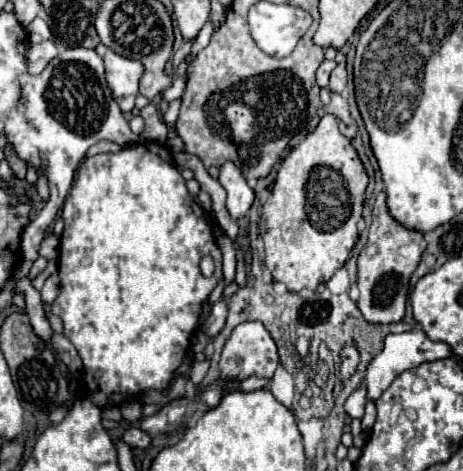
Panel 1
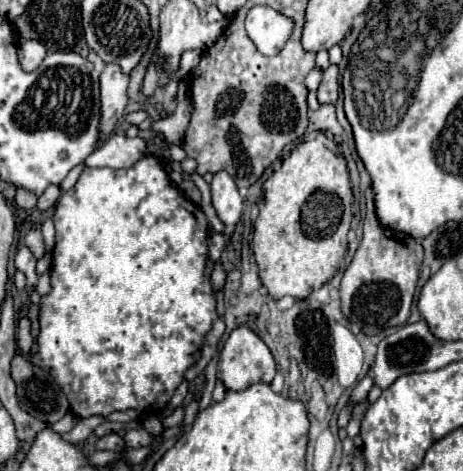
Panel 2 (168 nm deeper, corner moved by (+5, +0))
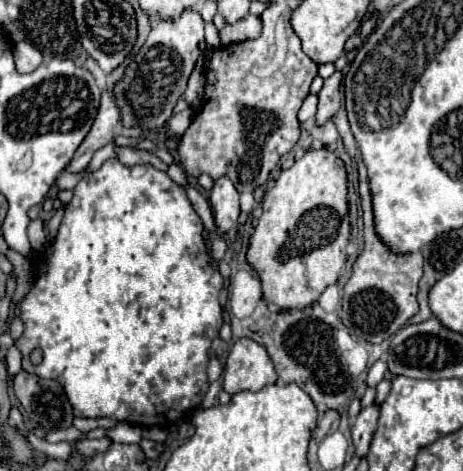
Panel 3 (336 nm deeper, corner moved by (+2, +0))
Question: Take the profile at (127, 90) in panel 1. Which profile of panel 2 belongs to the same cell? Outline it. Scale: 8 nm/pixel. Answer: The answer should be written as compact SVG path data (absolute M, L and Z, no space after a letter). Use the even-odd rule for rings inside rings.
M107 64L101 72L101 122L99 122L99 144L111 136L123 110L127 106L127 84L129 76L119 66Z

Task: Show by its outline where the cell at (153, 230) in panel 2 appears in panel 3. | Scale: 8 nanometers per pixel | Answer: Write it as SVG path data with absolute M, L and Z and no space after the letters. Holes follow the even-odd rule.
M116 158L106 160L98 170L84 174L80 182L74 188L72 200L64 206L64 216L58 228L58 234L54 238L54 254L42 264L42 274L38 274L32 290L22 300L22 322L24 322L24 334L16 340L18 350L22 352L22 368L30 374L36 374L40 378L52 378L58 380L66 396L74 408L74 416L84 418L98 418L108 416L116 418L120 422L132 422L132 424L146 424L146 426L168 426L182 418L188 410L198 408L202 402L202 396L208 390L208 350L212 340L218 336L220 326L224 322L222 318L222 306L220 306L220 290L222 290L222 276L218 272L216 262L212 264L212 258L206 254L206 242L204 242L204 226L200 216L194 212L186 190L170 180L170 176L162 170L156 170L154 166L122 166ZM34 348L42 348L44 358L40 364L30 362L30 352Z

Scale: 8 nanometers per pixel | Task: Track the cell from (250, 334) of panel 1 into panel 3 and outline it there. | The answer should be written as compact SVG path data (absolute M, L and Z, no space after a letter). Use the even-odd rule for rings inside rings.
M252 338L234 342L224 366L224 390L232 396L240 390L260 390L278 378L266 348Z

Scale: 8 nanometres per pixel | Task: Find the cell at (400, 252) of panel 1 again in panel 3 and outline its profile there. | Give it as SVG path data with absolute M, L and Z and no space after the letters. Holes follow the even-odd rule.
M358 160L360 174L360 200L364 210L364 250L354 262L352 276L344 286L344 304L342 304L342 322L354 332L358 338L378 344L396 334L416 312L418 312L418 282L422 278L422 254L396 254L392 252L374 230L374 214L372 214L372 192L366 178L366 166Z

